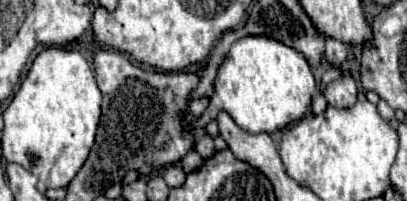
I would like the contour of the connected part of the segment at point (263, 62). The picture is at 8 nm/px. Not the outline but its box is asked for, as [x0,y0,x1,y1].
[186,35,316,133]

